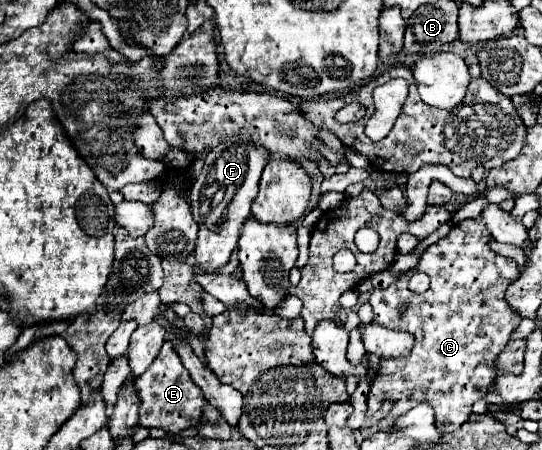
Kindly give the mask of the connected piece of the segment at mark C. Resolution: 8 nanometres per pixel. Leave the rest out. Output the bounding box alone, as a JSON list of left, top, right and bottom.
[368,217,522,433]

